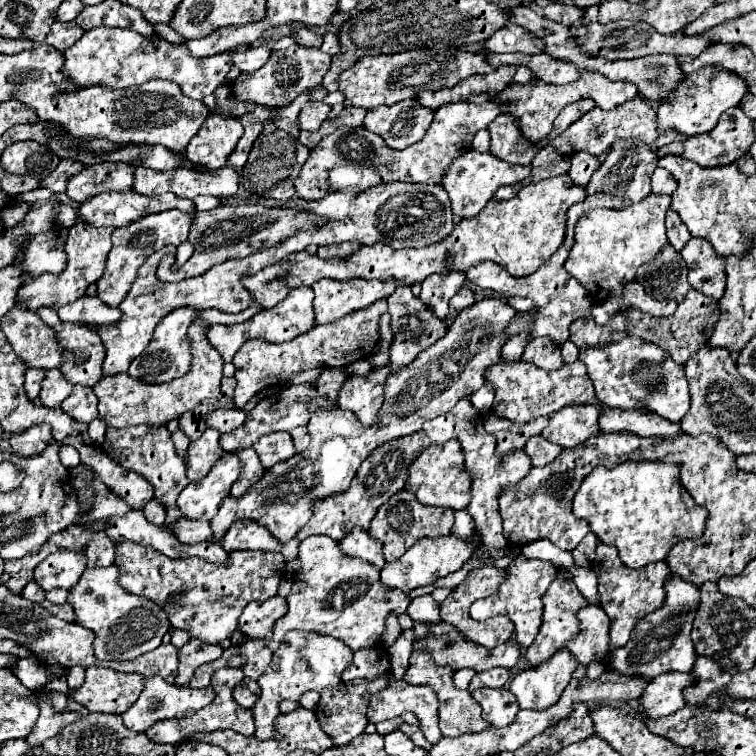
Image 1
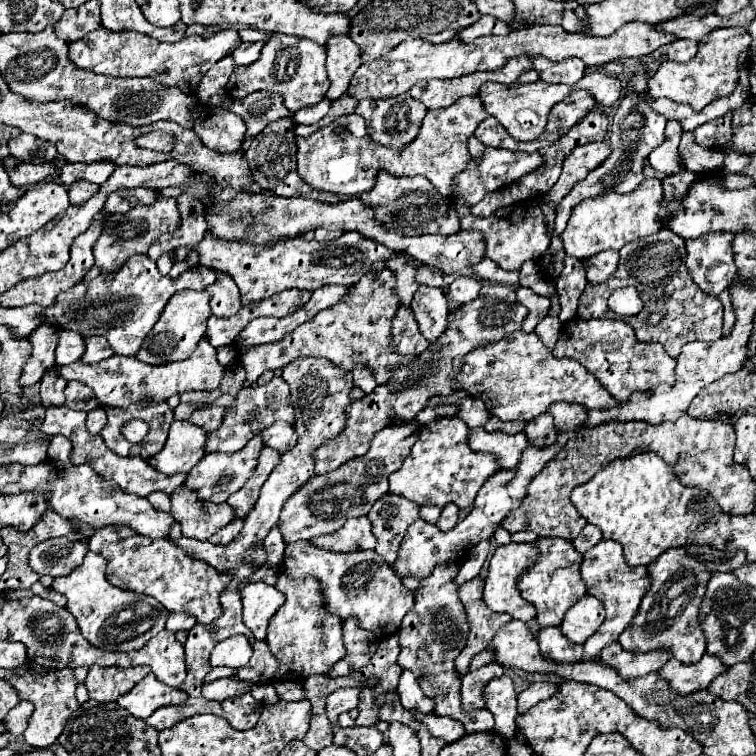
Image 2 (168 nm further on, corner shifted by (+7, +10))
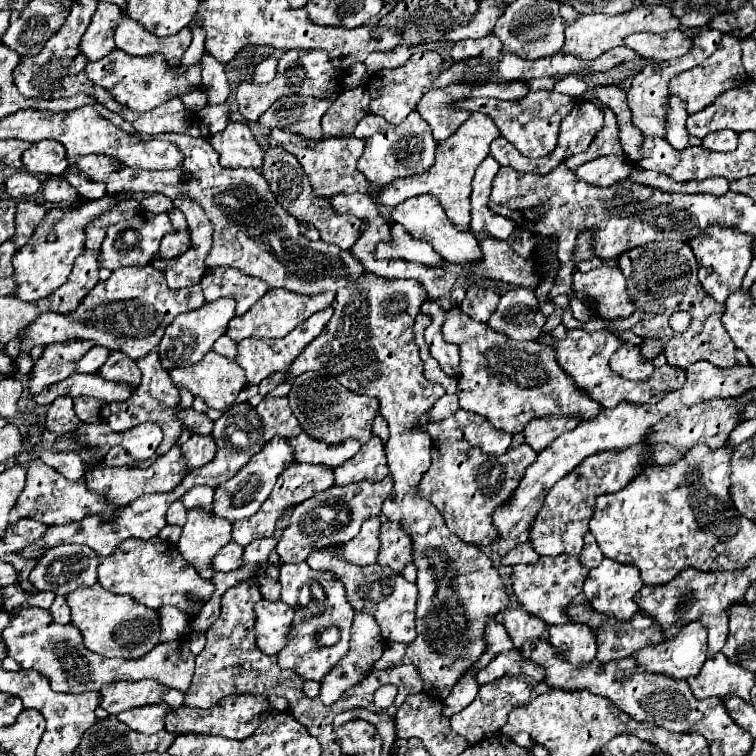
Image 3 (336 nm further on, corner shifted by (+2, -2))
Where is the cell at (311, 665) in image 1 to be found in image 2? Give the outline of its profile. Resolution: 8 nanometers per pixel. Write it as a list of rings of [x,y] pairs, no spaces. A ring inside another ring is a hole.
[[[284,570],[278,572],[276,588],[286,596],[282,608],[274,614],[268,626],[266,642],[280,662],[278,680],[306,680],[312,674],[326,674],[344,656],[342,620],[330,614],[322,600],[322,586],[314,576],[290,578]]]

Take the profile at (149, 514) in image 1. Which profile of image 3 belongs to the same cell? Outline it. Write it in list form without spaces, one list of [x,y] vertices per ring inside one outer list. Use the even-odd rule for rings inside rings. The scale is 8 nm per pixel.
[[[175,502],[175,504],[171,504],[171,506],[169,506],[169,510],[167,510],[167,516],[165,516],[165,520],[167,520],[167,524],[183,526],[183,524],[185,524],[185,514],[187,514],[187,508],[185,508],[183,504]]]

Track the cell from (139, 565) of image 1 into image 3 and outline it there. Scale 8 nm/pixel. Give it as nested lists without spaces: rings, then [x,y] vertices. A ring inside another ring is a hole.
[[[161,538],[151,540],[123,540],[119,548],[101,560],[99,564],[99,584],[113,594],[123,594],[135,598],[139,604],[157,610],[163,608],[163,604],[175,604],[177,608],[183,608],[185,616],[193,618],[201,612],[205,602],[211,598],[211,592],[215,592],[215,586],[211,580],[203,580],[183,556],[179,556],[179,550],[175,544],[161,542]]]

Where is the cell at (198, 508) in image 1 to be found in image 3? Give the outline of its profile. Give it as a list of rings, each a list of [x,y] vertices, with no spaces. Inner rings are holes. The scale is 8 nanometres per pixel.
[[[275,436],[275,440],[269,440],[243,468],[241,472],[237,472],[233,476],[233,480],[227,480],[223,484],[219,484],[219,488],[215,488],[215,500],[213,500],[213,512],[217,516],[227,518],[229,522],[237,522],[243,518],[253,516],[261,502],[269,496],[277,476],[283,472],[283,468],[287,468],[293,462],[293,448],[289,446],[287,440]]]

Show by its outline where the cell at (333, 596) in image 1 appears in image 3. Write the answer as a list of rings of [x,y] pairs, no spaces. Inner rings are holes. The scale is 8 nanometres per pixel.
[[[321,548],[313,552],[305,560],[313,570],[323,570],[323,572],[335,572],[339,576],[341,584],[347,590],[347,602],[351,604],[353,612],[367,612],[369,616],[375,616],[381,636],[385,642],[413,642],[417,632],[415,632],[415,608],[417,608],[417,586],[407,582],[401,574],[391,572],[391,568],[383,568],[379,564],[373,566],[355,566],[345,560],[339,560],[329,554],[327,548]]]

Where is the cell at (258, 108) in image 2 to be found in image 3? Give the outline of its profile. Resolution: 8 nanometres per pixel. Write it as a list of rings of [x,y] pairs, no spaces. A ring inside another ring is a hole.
[[[283,96],[257,120],[261,128],[283,128],[309,140],[319,140],[321,116],[331,106],[329,100],[309,96]]]

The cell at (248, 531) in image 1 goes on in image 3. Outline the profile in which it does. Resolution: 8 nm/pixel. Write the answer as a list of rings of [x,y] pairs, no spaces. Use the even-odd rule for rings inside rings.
[[[229,542],[217,552],[217,556],[213,558],[213,566],[219,572],[231,572],[241,566],[241,554],[243,554],[243,546]]]

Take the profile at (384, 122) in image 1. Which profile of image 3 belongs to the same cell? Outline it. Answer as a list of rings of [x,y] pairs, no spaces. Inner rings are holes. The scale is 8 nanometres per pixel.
[[[411,112],[407,116],[407,120],[403,124],[399,124],[399,126],[387,124],[387,120],[383,120],[377,114],[369,114],[357,124],[353,136],[365,138],[365,150],[363,150],[363,156],[357,162],[357,168],[365,174],[365,178],[369,182],[379,184],[379,186],[371,186],[369,192],[377,192],[379,188],[387,186],[389,182],[393,182],[397,178],[421,174],[427,168],[431,168],[431,164],[435,162],[437,142],[433,140],[431,128],[419,116],[419,112]]]

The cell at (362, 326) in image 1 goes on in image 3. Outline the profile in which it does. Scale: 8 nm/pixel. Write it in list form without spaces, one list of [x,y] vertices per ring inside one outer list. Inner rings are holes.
[[[365,272],[357,282],[349,284],[347,288],[341,288],[335,296],[333,308],[335,314],[329,320],[329,324],[323,328],[323,332],[303,348],[303,352],[295,358],[295,364],[287,372],[275,372],[267,380],[261,380],[259,394],[267,396],[277,384],[281,382],[293,382],[303,372],[317,372],[325,376],[335,376],[339,384],[353,392],[367,392],[369,396],[375,396],[379,400],[379,412],[389,422],[389,440],[385,444],[385,456],[389,464],[389,472],[395,480],[391,496],[383,504],[383,514],[389,520],[403,522],[403,530],[413,538],[413,558],[417,566],[417,588],[419,588],[419,600],[417,600],[417,638],[407,644],[407,652],[403,662],[413,664],[423,680],[423,692],[431,696],[431,700],[443,702],[457,678],[483,654],[485,650],[485,622],[487,616],[495,616],[499,610],[507,606],[507,592],[499,578],[499,574],[493,568],[493,562],[473,544],[467,544],[459,540],[453,532],[449,532],[443,516],[437,508],[433,508],[427,500],[419,500],[415,496],[417,484],[425,470],[431,464],[431,438],[423,428],[417,424],[419,418],[433,406],[435,400],[439,400],[445,394],[445,388],[437,382],[431,382],[423,376],[423,362],[419,358],[419,348],[413,342],[413,320],[419,314],[419,308],[427,300],[425,290],[415,280],[387,280],[373,276]]]

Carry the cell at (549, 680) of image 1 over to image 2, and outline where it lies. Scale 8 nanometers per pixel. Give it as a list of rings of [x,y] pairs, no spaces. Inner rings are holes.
[[[544,628],[542,632],[542,654],[554,662],[578,662],[584,658],[584,646],[572,644],[560,628]]]

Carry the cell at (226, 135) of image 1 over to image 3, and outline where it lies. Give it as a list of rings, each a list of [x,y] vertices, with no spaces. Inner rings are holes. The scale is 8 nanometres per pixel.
[[[229,122],[223,132],[209,138],[223,168],[261,168],[263,150],[243,122]]]

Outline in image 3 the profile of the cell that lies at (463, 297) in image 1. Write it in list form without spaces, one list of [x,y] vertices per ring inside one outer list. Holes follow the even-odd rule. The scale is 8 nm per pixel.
[[[473,284],[467,288],[465,300],[461,302],[459,308],[465,314],[469,314],[473,320],[485,322],[491,316],[491,312],[495,310],[497,302],[499,302],[499,294],[495,294],[491,288],[481,288],[481,286]]]

